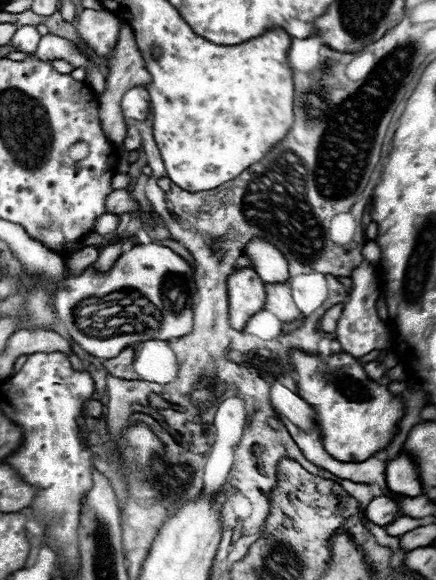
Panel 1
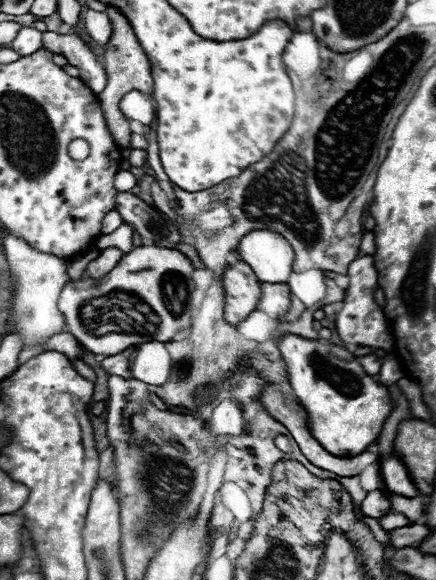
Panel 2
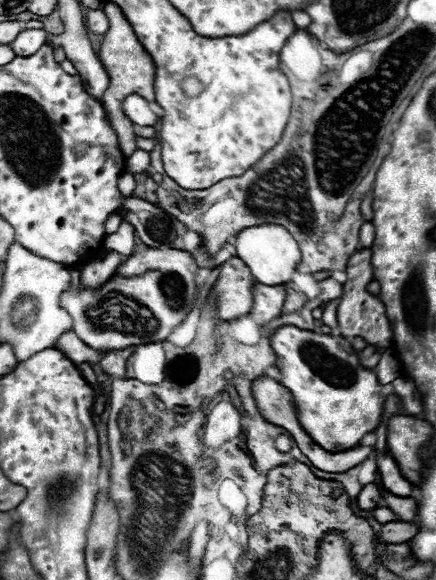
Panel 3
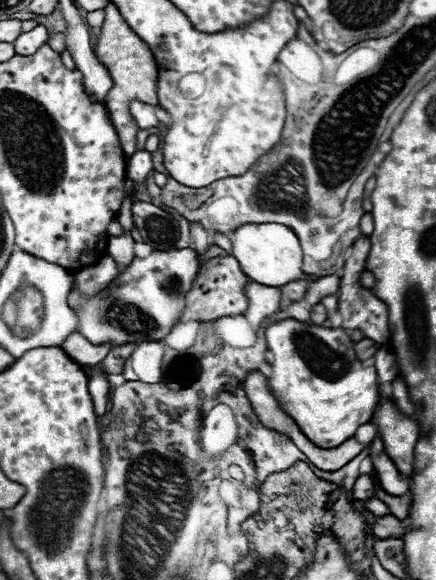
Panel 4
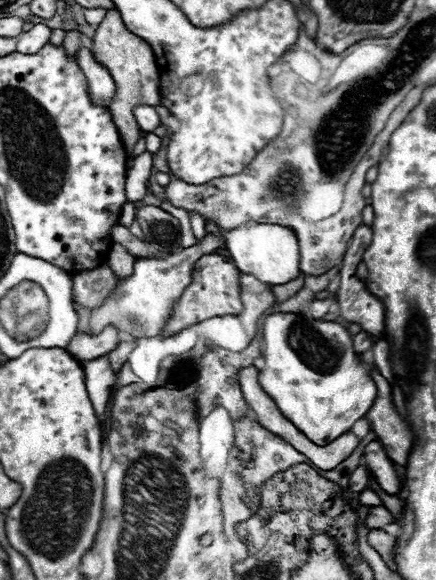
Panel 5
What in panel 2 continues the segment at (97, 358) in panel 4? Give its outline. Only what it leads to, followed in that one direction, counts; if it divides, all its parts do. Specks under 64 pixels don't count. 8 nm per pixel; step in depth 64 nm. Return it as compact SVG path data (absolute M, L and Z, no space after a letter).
M62 332L62 334L52 336L46 342L46 350L58 350L58 352L66 354L70 360L76 360L76 358L82 358L84 346L80 346L80 342L70 332Z

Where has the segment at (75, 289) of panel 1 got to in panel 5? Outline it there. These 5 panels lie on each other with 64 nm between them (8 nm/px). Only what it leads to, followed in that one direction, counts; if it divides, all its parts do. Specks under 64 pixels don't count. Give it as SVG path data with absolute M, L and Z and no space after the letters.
M206 236L200 240L200 244L194 244L190 248L184 248L180 254L170 254L166 258L152 258L152 260L136 260L134 262L134 274L128 276L126 280L118 282L116 294L108 298L108 302L94 310L90 314L90 328L92 334L100 334L104 326L114 324L118 332L130 334L134 338L152 338L162 332L162 326L166 324L168 316L172 314L174 302L180 298L184 288L192 280L192 268L198 258L204 254L214 254L222 250L224 244L218 236Z

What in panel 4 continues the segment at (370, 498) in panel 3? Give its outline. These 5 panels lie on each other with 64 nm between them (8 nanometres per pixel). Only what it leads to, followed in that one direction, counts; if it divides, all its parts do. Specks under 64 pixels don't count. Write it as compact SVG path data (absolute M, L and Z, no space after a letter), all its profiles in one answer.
M360 474L360 476L356 478L356 482L354 482L352 496L358 498L358 500L366 500L366 498L374 496L374 482L372 482L372 478Z

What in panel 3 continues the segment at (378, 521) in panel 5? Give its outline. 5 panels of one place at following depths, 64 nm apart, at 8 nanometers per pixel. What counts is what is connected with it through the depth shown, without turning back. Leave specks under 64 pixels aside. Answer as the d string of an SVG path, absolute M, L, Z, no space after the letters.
M386 522L382 524L382 530L378 534L378 540L380 542L392 542L392 544L398 544L398 542L408 542L410 538L414 538L414 534L418 532L418 526L410 524L410 522Z

